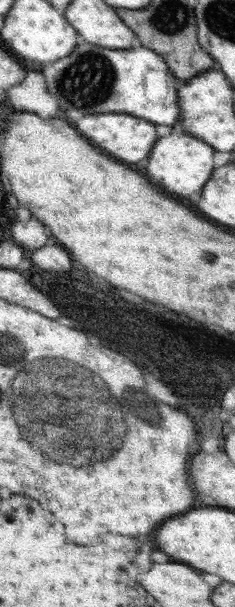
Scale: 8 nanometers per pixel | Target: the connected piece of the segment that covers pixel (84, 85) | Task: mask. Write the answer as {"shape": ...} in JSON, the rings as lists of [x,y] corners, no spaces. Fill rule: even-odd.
{"shape":[[[80,42],[74,52],[42,66],[48,92],[54,94],[68,122],[86,114],[131,114],[148,119],[156,125],[177,126],[182,117],[181,96],[172,86],[174,75],[163,55],[145,46],[133,46],[132,50],[108,50],[108,47],[92,46]],[[94,52],[110,52],[110,58],[96,56]]]}

